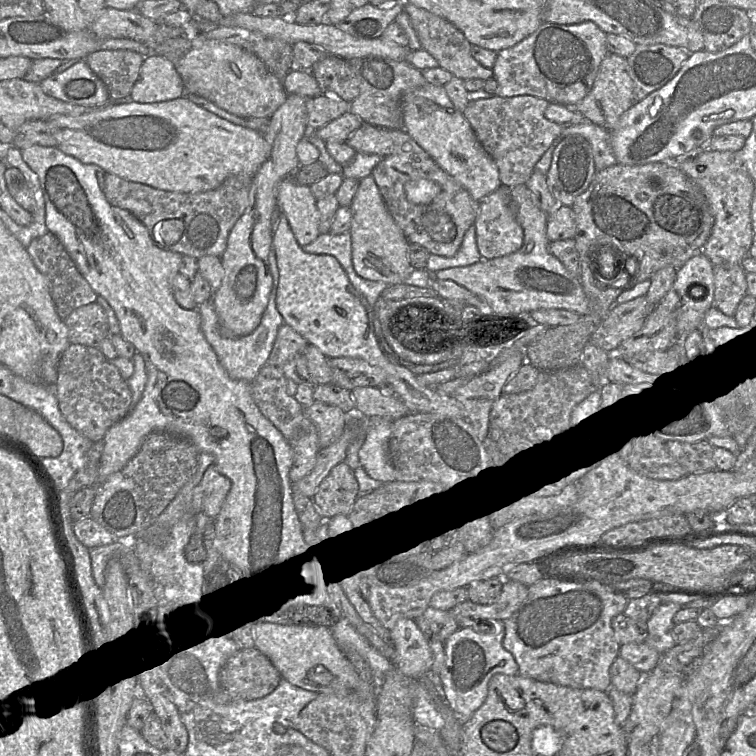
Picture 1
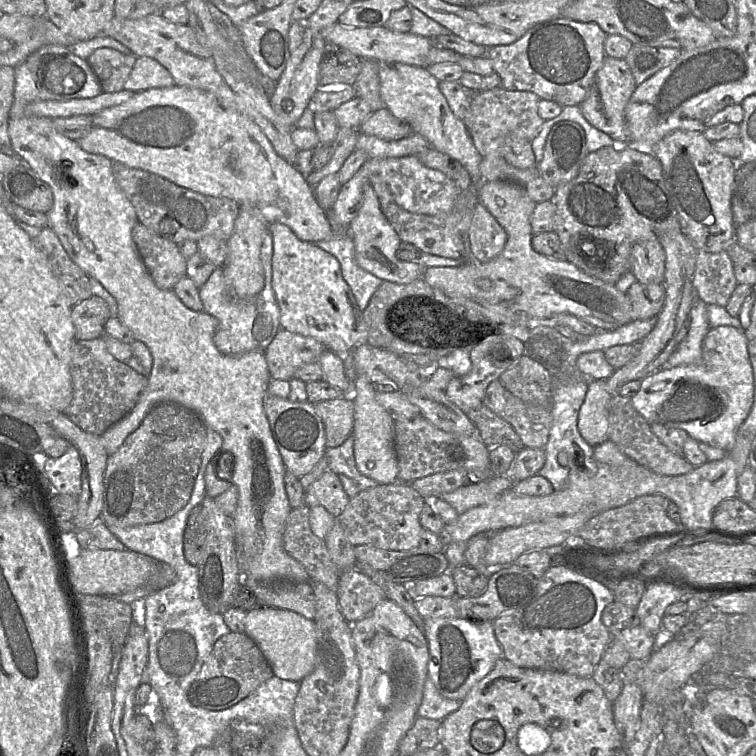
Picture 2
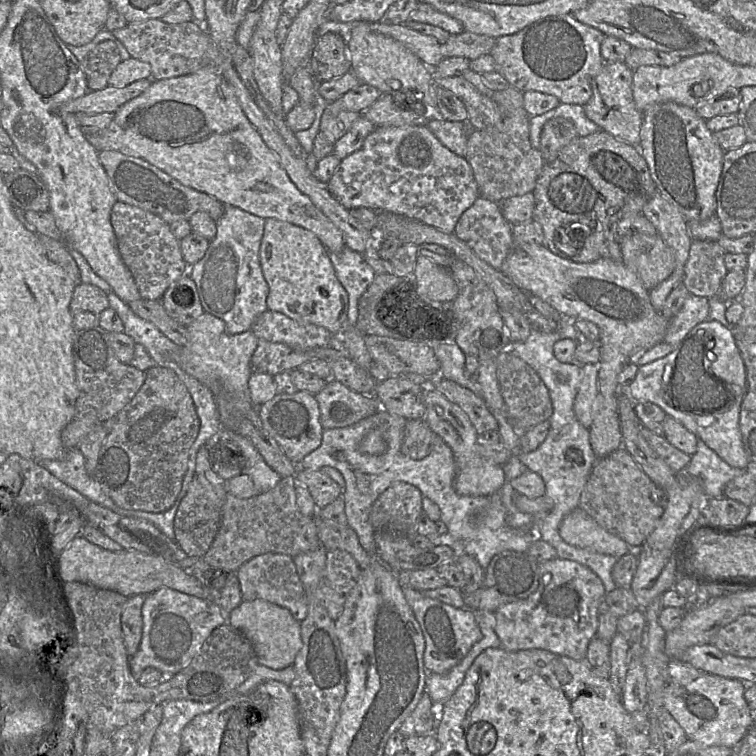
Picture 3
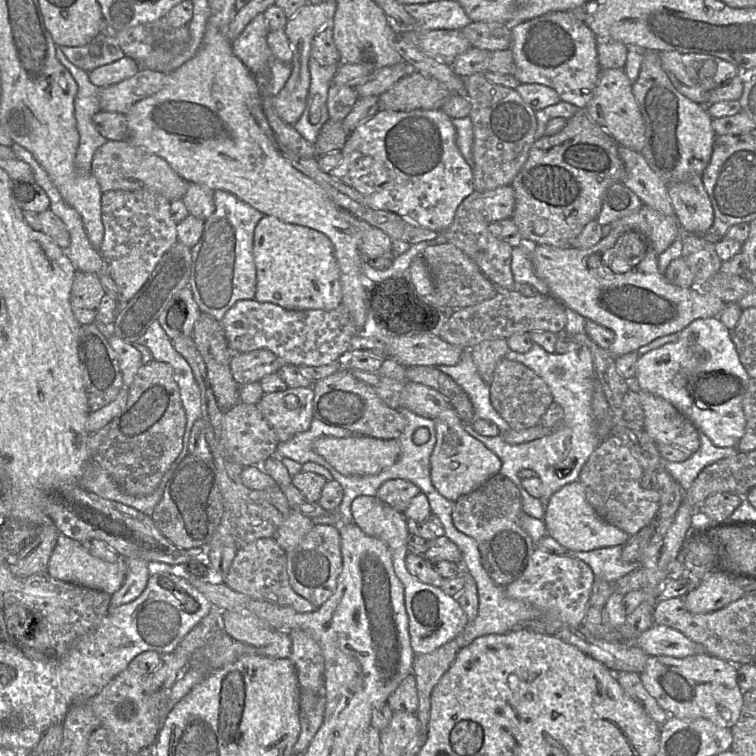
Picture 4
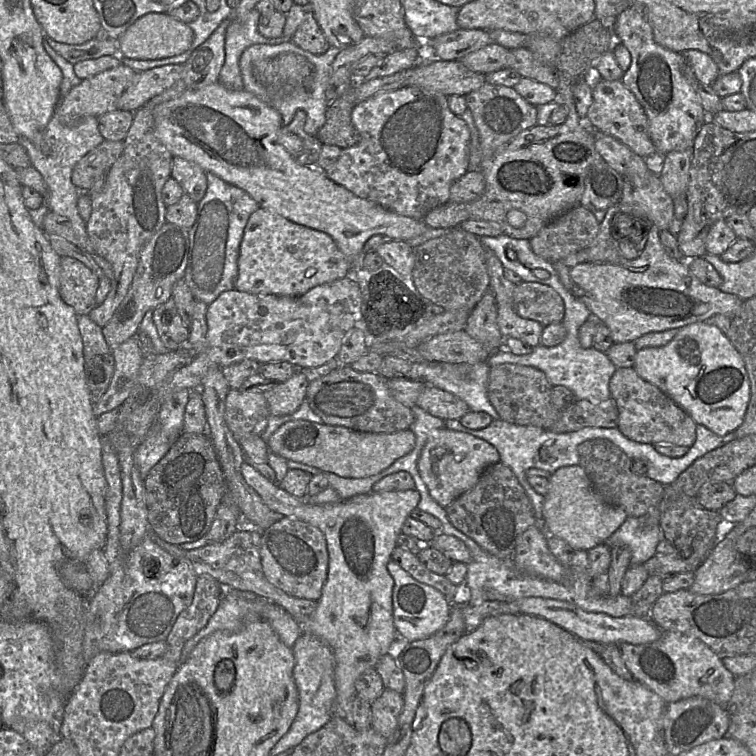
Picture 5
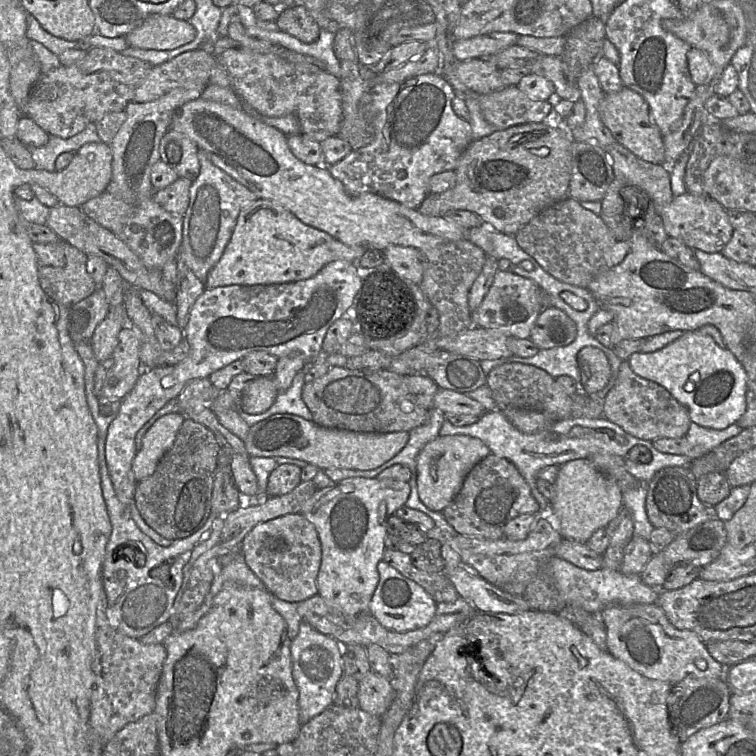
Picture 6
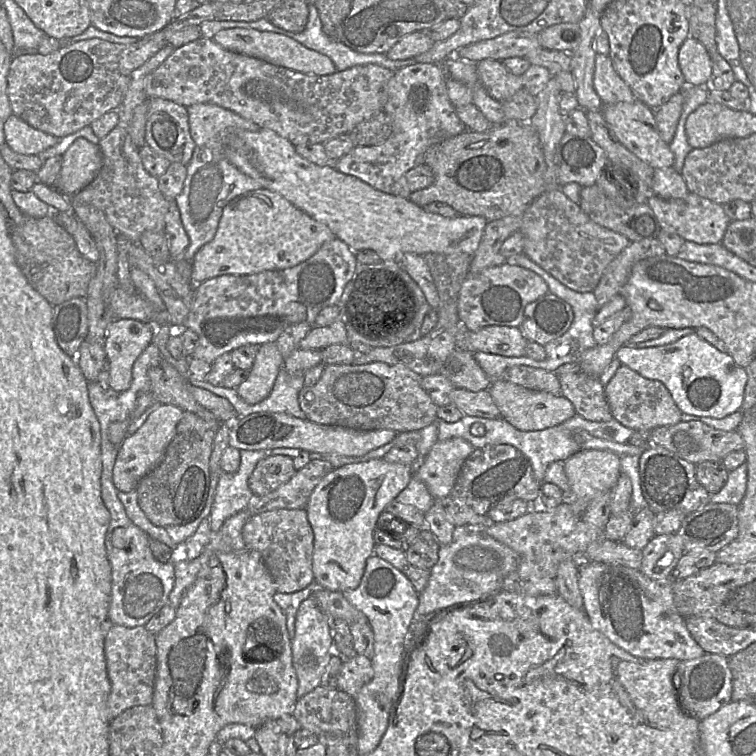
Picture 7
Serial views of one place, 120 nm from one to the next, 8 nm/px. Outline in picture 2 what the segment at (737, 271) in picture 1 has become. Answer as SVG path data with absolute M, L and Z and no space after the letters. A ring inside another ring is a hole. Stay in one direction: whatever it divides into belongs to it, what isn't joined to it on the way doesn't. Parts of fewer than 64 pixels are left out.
M697 250L693 288L698 299L707 305L726 305L738 285L734 262L726 251L718 253Z

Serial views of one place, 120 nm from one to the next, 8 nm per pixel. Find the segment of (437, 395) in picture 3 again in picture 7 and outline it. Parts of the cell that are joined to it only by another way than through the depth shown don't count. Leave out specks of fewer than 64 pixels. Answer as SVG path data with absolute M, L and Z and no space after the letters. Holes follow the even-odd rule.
M462 438L437 441L419 467L417 475L434 500L445 498L453 489L464 461L474 447Z

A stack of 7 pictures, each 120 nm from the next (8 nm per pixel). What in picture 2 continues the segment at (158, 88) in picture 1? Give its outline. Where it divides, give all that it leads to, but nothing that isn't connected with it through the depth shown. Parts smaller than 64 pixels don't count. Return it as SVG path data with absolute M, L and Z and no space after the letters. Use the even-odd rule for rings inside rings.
M137 57L124 90L139 93L153 88L169 88L175 85L171 74L157 61Z

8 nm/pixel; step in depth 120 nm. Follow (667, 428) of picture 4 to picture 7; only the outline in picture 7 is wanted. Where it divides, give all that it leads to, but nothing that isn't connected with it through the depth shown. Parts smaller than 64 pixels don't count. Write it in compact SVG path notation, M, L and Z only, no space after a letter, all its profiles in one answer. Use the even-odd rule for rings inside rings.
M623 364L605 387L605 396L613 419L640 434L682 421L682 412L662 382L645 378Z

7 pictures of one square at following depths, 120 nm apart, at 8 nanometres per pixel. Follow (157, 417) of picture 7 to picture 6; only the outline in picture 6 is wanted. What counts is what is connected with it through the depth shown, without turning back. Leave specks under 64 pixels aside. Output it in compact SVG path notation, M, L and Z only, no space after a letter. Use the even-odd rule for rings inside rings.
M180 411L158 418L142 438L132 463L137 482L151 475L163 455L171 448L185 415Z

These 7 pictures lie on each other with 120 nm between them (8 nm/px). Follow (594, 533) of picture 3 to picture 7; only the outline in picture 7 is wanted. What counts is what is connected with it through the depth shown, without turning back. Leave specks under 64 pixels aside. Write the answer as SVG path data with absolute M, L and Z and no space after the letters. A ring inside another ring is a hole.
M582 449L564 462L570 486L569 500L574 513L579 516L583 515L590 501L602 493L611 491L621 474L620 457L607 450Z

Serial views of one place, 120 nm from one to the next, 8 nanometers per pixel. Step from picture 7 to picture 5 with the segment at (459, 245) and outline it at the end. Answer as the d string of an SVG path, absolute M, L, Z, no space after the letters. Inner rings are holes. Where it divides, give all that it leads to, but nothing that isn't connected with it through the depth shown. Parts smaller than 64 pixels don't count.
M219 81L197 90L185 90L178 97L158 105L154 110L154 134L173 157L180 157L200 166L223 181L247 192L260 207L284 218L328 234L351 264L351 275L362 280L361 258L366 241L375 235L393 240L410 241L423 234L427 225L390 211L372 201L357 197L333 182L325 171L299 164L278 142L282 117L278 110L244 89L229 90Z

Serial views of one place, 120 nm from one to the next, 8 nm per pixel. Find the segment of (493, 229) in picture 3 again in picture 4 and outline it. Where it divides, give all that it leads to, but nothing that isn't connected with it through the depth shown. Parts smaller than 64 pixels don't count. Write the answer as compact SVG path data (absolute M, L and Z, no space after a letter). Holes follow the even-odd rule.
M474 191L465 198L458 206L453 223L451 226L439 233L444 235L447 242L452 243L463 251L479 267L481 272L492 282L500 291L508 291L514 288L514 278L511 271L511 259L513 247L496 238L489 231L489 224L483 214L484 201L482 193Z

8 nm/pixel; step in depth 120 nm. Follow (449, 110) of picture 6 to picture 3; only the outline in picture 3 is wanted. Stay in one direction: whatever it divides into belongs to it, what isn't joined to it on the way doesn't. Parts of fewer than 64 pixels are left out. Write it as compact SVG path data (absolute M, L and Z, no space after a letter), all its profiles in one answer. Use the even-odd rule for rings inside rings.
M427 125L375 127L361 149L345 157L327 184L348 210L368 208L417 220L445 234L453 234L461 215L479 198L473 170L464 157L444 146Z

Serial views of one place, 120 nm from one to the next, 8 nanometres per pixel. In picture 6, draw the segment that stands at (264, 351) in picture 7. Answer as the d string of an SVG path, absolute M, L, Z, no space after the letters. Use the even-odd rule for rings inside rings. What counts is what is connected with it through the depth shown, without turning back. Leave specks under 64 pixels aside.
M260 376L240 393L240 409L249 414L267 410L277 397L273 376Z

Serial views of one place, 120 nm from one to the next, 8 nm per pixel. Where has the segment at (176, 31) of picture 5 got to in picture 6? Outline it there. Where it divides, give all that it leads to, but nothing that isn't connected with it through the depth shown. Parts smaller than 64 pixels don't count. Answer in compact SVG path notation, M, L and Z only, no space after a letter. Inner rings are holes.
M154 14L147 17L125 38L129 47L145 50L173 50L195 39L191 23L172 15Z

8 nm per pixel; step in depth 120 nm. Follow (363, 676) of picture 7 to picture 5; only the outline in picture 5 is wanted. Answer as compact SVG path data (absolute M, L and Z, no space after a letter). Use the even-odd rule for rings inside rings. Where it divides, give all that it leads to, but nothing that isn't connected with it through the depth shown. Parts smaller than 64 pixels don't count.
M385 688L381 696L370 703L372 728L390 741L396 735L398 718L403 708L400 693Z

